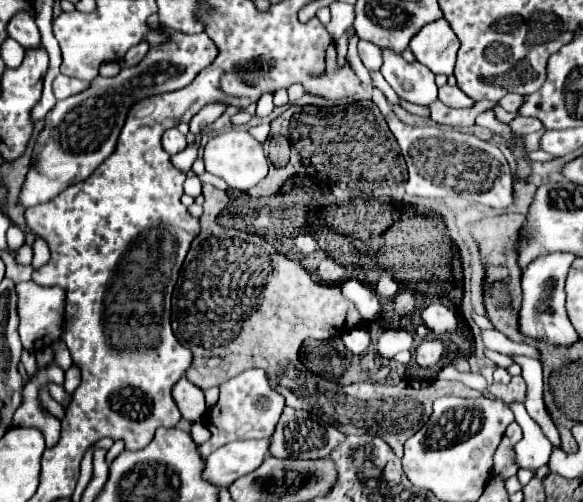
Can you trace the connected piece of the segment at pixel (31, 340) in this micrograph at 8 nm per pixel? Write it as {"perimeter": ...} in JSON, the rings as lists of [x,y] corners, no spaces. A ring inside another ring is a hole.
{"perimeter":[[[21,282],[17,284],[17,312],[19,312],[19,336],[23,348],[35,352],[59,340],[61,336],[61,322],[63,322],[63,306],[65,306],[65,292],[61,288],[43,288],[35,282]]]}

